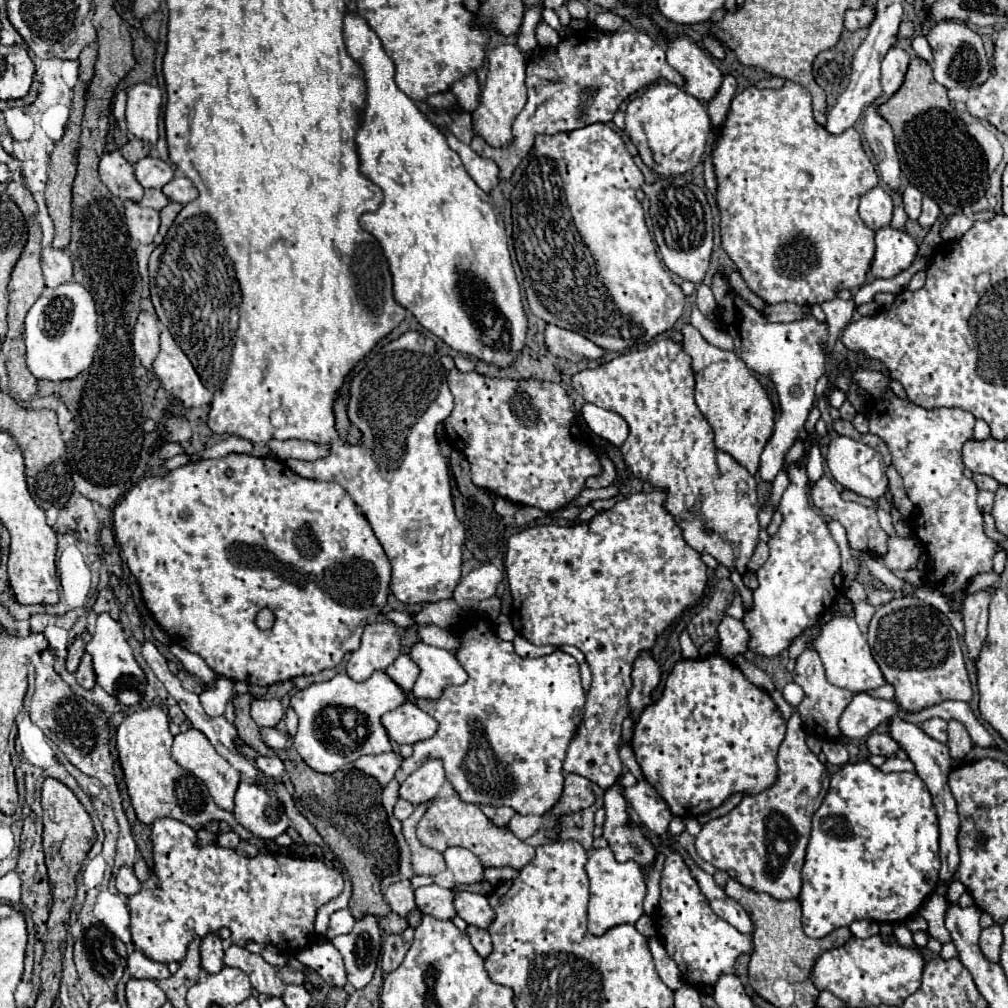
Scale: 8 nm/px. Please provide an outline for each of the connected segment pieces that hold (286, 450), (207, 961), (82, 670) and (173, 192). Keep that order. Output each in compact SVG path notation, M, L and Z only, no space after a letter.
M271 440L269 450L277 454L281 460L319 460L329 454L329 444L317 444L307 440Z
M207 934L201 944L201 966L209 974L217 974L223 968L223 946L219 934Z
M83 654L83 658L81 658L81 664L79 664L79 668L77 668L77 682L85 688L85 690L93 690L93 686L95 686L95 670L93 670L93 666L91 666L91 654Z
M177 176L173 178L169 184L163 186L163 194L173 200L173 202L179 202L179 204L189 204L197 198L197 188L193 186L193 182L185 176Z

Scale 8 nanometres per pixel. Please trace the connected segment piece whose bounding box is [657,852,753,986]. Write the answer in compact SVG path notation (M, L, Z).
M671 852L665 858L665 870L661 878L661 900L657 916L657 932L667 948L667 954L679 966L683 980L693 986L715 986L719 974L733 974L735 960L743 952L751 952L753 942L749 936L737 932L729 922L719 918L707 898L701 894L697 880L679 852Z

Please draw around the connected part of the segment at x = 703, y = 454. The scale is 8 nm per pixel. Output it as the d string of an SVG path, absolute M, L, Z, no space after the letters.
M663 338L663 340L653 342L653 344L647 346L645 350L635 350L635 352L621 354L619 358L613 358L611 362L605 362L605 364L601 364L601 366L595 368L595 370L583 370L583 372L575 374L575 376L573 376L573 388L575 388L587 402L591 402L591 404L595 404L595 406L601 406L601 408L605 408L605 410L617 412L617 414L621 414L621 416L625 418L625 422L629 424L629 430L631 430L631 432L629 432L629 438L625 440L625 444L621 446L621 454L623 454L627 466L629 466L629 470L633 472L635 478L639 478L639 480L643 480L643 482L649 482L651 486L661 488L661 490L667 494L663 506L665 506L665 510L675 518L677 526L681 528L683 540L685 540L691 548L695 548L697 552L707 552L707 554L711 554L719 564L723 564L723 566L727 566L727 568L733 568L733 566L735 566L739 574L745 574L747 562L749 562L749 558L751 558L751 554L753 554L753 550L755 550L755 546L757 546L757 542L759 542L759 522L757 522L759 496L757 496L757 484L755 484L755 478L753 478L743 466L739 466L729 454L719 452L719 450L715 448L715 444L713 444L713 430L711 430L709 422L705 420L705 416L699 412L699 408L697 408L697 404L695 404L695 398L693 398L693 392L695 392L695 372L691 370L691 356L683 350L683 344L681 344L681 342L675 342L675 340L671 340L671 338Z

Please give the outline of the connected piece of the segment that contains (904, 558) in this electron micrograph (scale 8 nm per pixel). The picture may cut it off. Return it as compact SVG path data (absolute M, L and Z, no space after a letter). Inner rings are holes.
M891 536L887 540L887 554L883 556L883 562L889 570L909 570L917 564L919 554L921 544L915 538L901 540L897 536Z

